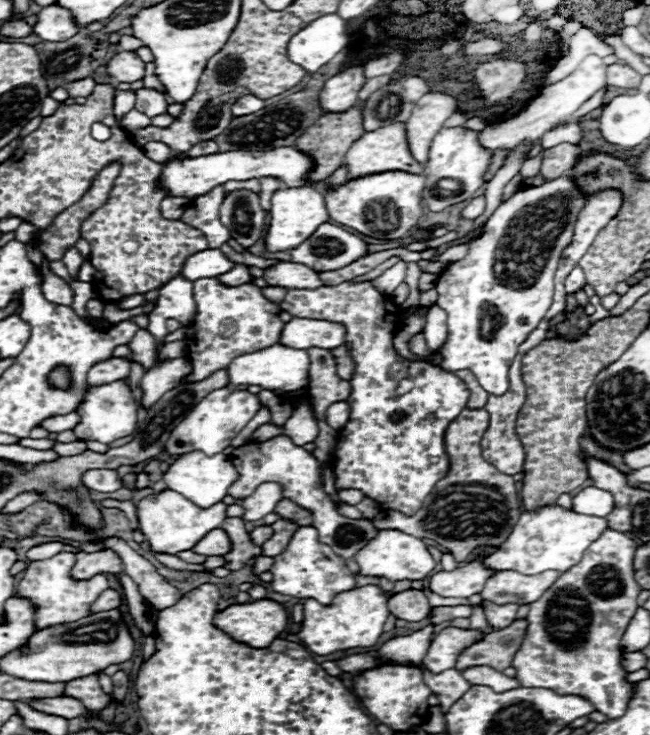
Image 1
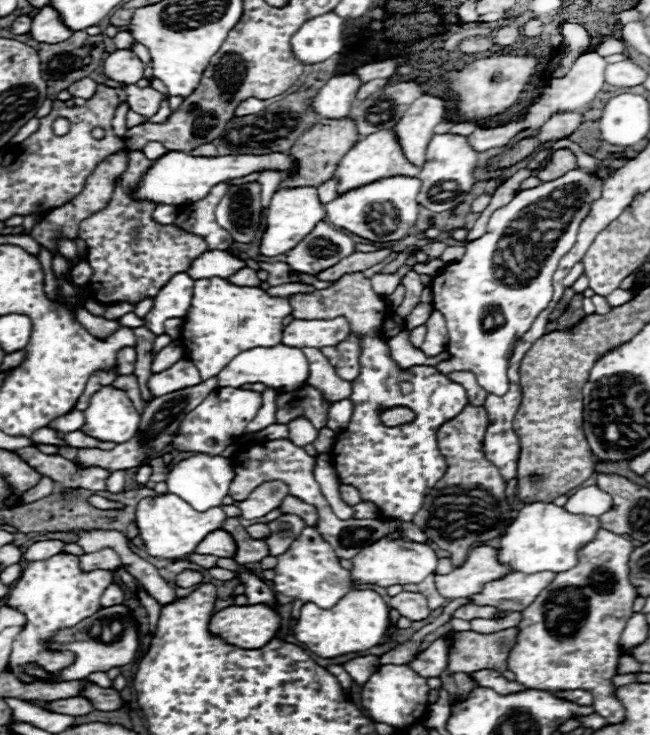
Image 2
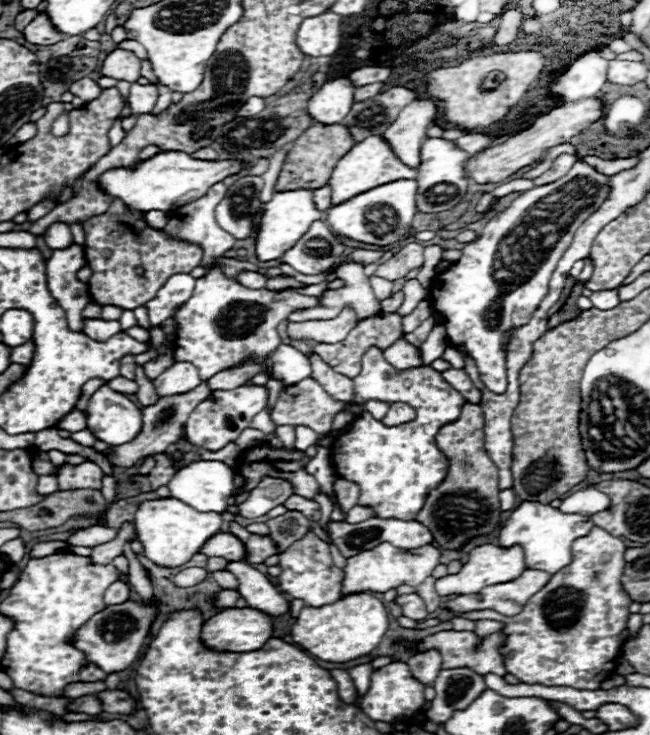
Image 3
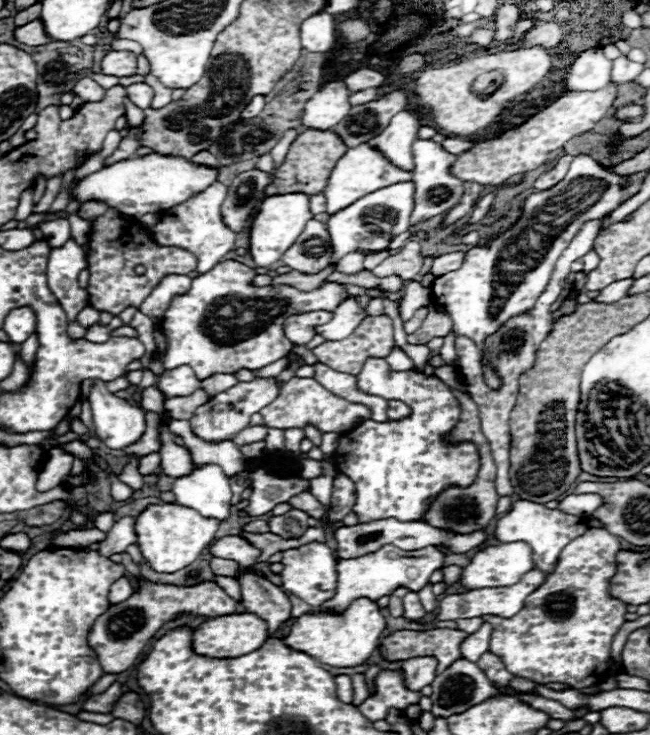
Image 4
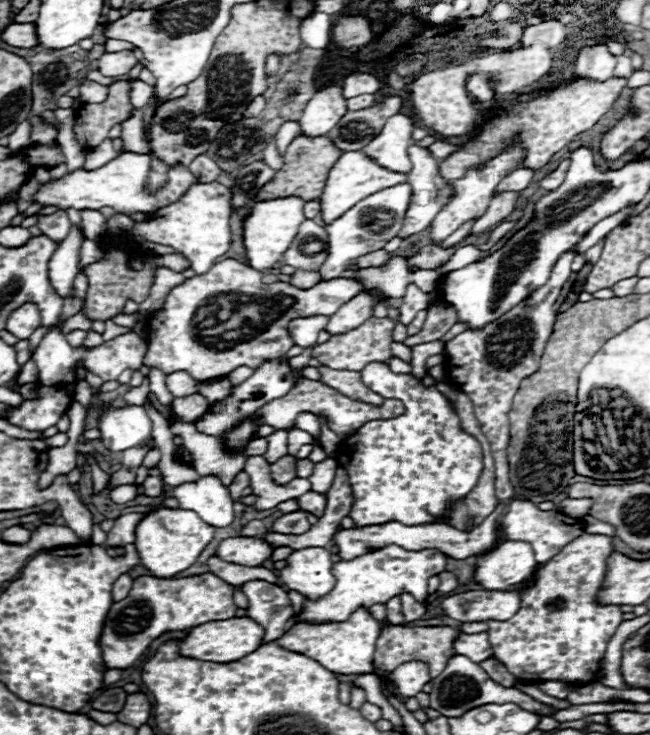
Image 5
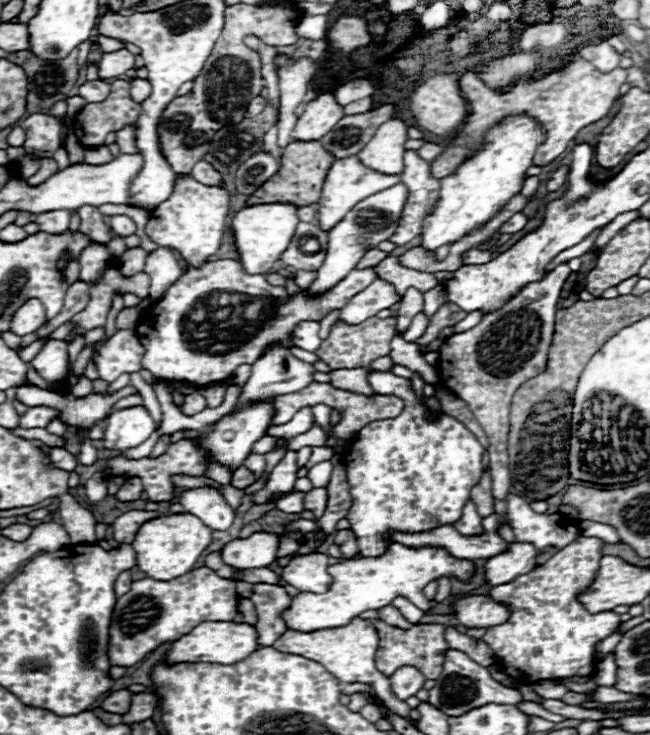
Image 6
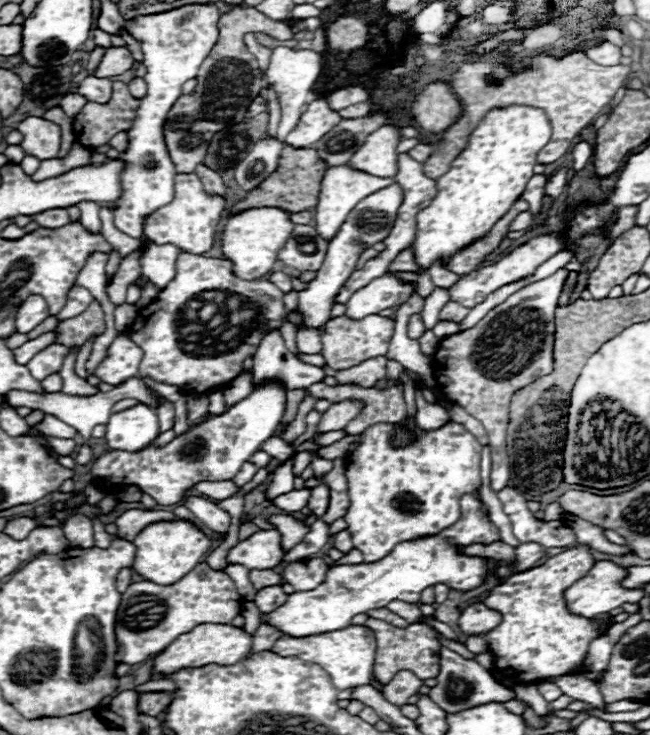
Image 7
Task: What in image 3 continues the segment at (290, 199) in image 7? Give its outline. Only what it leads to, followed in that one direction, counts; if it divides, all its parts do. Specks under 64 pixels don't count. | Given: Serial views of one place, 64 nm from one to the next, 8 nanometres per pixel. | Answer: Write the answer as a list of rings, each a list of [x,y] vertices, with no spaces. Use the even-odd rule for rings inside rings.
[[[314,124],[310,126],[300,138],[294,140],[292,150],[286,156],[286,162],[282,166],[282,172],[276,182],[276,192],[286,192],[286,190],[318,190],[328,184],[330,174],[338,160],[354,146],[352,136],[348,134],[348,128],[342,124],[336,126],[320,126]]]

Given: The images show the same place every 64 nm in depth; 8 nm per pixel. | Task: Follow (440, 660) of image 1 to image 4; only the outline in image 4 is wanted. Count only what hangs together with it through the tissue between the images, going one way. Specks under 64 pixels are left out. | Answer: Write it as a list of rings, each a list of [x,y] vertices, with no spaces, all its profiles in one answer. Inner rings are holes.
[[[410,658],[408,662],[400,664],[400,670],[404,674],[404,686],[408,690],[420,692],[424,686],[432,684],[436,678],[436,660],[434,658]]]

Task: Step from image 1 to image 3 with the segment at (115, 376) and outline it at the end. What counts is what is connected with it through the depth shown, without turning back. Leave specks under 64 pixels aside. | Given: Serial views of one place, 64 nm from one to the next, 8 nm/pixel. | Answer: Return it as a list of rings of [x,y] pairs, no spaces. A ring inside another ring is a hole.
[[[96,378],[96,380],[88,380],[88,382],[82,386],[82,394],[80,394],[80,398],[78,398],[76,410],[84,410],[84,408],[86,408],[86,402],[90,400],[90,396],[92,396],[102,384],[106,384],[106,382],[100,380],[100,378]]]

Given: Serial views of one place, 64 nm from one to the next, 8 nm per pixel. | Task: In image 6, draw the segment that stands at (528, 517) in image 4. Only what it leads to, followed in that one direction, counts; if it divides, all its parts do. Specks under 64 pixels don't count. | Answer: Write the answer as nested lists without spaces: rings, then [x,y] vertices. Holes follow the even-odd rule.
[[[506,496],[506,516],[518,542],[532,542],[540,552],[544,548],[564,548],[572,544],[580,530],[562,514],[536,514],[530,504],[516,496]]]

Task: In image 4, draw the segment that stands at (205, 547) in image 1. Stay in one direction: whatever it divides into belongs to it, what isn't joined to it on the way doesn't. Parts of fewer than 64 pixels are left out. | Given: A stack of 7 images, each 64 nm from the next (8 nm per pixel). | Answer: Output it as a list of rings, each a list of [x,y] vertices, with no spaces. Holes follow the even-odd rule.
[[[224,536],[220,540],[216,540],[210,548],[212,556],[224,558],[224,560],[234,560],[240,566],[254,566],[258,562],[260,550],[254,548],[252,544],[248,544],[244,538],[240,536]]]

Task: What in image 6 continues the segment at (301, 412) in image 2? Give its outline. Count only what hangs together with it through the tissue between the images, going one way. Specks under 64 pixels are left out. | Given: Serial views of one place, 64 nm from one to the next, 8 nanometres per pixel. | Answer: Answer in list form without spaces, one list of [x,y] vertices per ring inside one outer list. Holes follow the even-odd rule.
[[[312,382],[312,386],[306,386],[304,390],[292,392],[292,394],[282,394],[280,398],[276,398],[276,418],[272,420],[276,426],[286,424],[292,420],[292,416],[304,408],[304,406],[314,406],[314,404],[326,404],[330,408],[338,408],[344,412],[344,420],[334,428],[334,434],[338,438],[354,438],[366,424],[376,422],[376,420],[390,420],[402,414],[404,410],[404,400],[398,396],[384,396],[384,394],[374,394],[374,396],[364,396],[364,394],[354,394],[354,392],[346,392],[340,388],[334,388],[332,384],[320,384],[320,382]]]

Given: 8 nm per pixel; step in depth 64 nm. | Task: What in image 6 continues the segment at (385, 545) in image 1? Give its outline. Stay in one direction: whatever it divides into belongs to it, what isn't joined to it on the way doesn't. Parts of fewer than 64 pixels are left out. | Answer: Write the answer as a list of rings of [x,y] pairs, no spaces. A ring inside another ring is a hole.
[[[392,544],[380,558],[360,558],[360,560],[344,560],[330,566],[328,574],[332,576],[332,584],[322,594],[298,594],[292,598],[290,606],[280,614],[288,630],[298,632],[316,632],[326,628],[346,626],[352,618],[366,610],[378,610],[388,606],[394,598],[404,596],[420,610],[428,612],[432,602],[424,598],[424,586],[442,576],[452,578],[462,570],[462,560],[454,558],[444,548],[422,546],[408,548],[404,544]]]

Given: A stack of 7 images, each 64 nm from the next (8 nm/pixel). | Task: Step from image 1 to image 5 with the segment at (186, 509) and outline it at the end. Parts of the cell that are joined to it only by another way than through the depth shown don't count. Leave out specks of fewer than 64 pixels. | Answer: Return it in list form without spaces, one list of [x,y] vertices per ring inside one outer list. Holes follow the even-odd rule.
[[[162,508],[156,512],[148,512],[146,518],[140,522],[140,526],[136,528],[134,546],[138,550],[140,564],[152,576],[174,578],[176,574],[184,572],[196,562],[200,552],[210,544],[212,536],[214,536],[214,528],[202,522],[200,516],[196,516],[196,512],[182,510],[182,508],[176,508],[176,510]]]

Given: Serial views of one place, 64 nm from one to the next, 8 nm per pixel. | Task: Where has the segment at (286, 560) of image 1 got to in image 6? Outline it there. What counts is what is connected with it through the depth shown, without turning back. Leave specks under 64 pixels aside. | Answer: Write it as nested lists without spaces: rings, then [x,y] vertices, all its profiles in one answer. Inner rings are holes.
[[[312,552],[292,558],[290,564],[282,570],[280,578],[300,592],[324,592],[332,582],[328,566],[330,564],[326,554]]]

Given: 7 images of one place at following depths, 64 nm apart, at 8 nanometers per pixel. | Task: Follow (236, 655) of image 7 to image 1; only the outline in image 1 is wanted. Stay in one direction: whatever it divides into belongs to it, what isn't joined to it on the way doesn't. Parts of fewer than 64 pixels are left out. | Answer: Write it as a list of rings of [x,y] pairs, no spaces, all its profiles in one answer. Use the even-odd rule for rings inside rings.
[[[274,600],[234,604],[214,616],[218,630],[252,648],[268,646],[284,628],[286,612]]]

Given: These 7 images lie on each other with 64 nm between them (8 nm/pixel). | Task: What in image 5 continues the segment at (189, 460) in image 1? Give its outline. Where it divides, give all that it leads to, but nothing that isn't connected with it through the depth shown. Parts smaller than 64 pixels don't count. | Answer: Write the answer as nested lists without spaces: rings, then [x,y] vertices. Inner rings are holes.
[[[202,476],[198,482],[180,484],[172,490],[180,508],[196,512],[214,528],[226,528],[234,522],[230,492],[214,476]]]

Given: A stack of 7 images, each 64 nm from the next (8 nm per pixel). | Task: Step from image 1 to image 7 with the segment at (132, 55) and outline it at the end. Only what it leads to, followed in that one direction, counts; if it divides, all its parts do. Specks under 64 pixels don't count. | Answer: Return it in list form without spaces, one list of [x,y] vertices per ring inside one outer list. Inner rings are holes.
[[[108,48],[106,54],[102,56],[94,76],[98,76],[98,78],[118,76],[118,74],[124,74],[126,70],[130,70],[132,64],[134,64],[134,58],[128,48]]]

